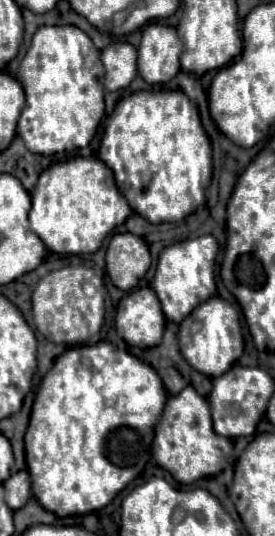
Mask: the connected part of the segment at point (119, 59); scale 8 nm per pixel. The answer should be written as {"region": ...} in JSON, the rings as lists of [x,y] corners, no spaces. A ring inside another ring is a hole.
{"region":[[[113,43],[101,51],[105,65],[105,89],[119,91],[129,87],[137,73],[137,49],[129,43]]]}

